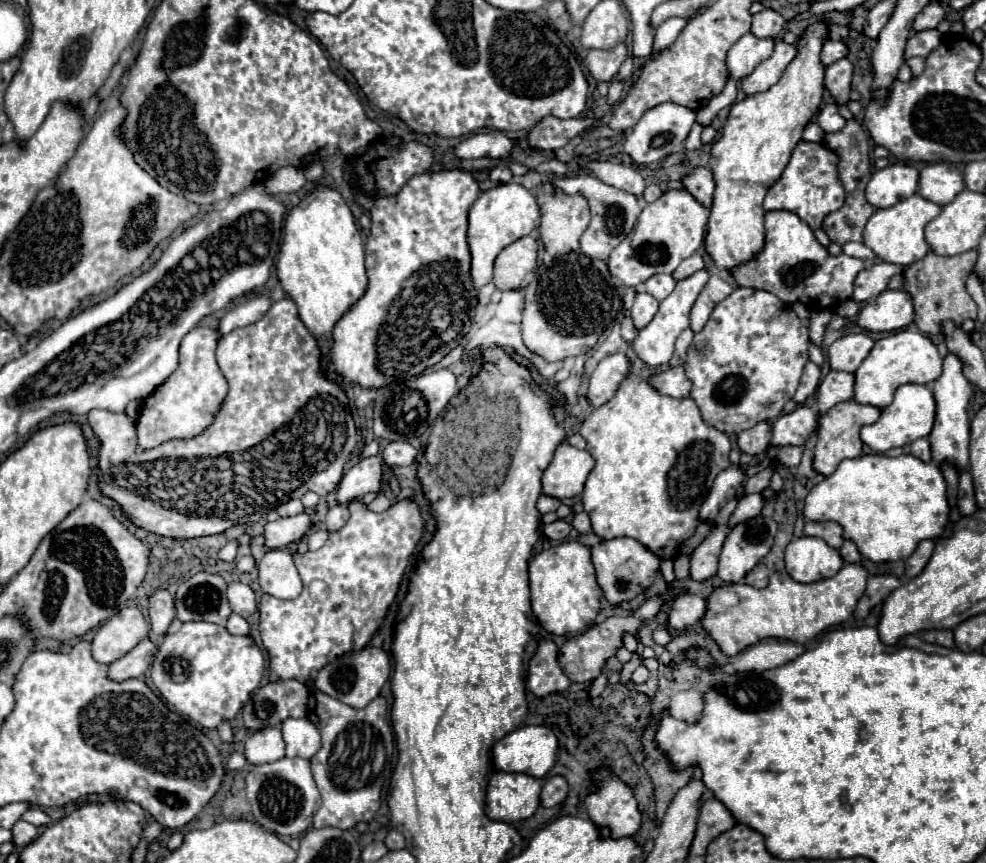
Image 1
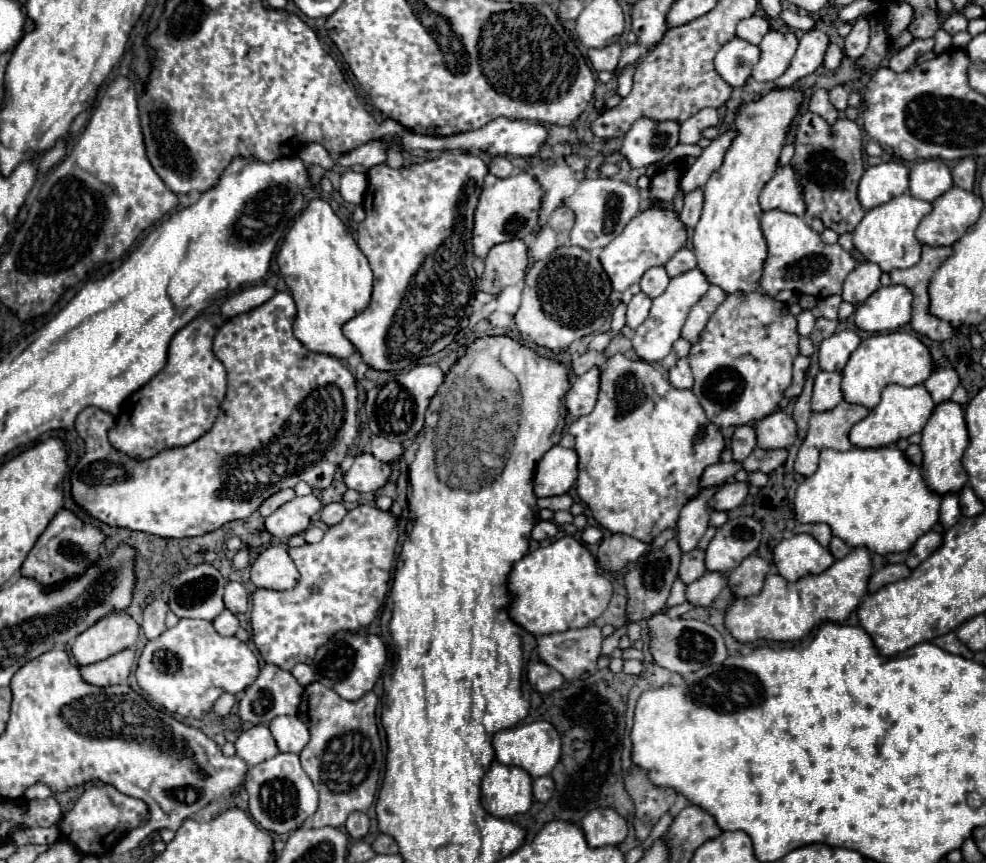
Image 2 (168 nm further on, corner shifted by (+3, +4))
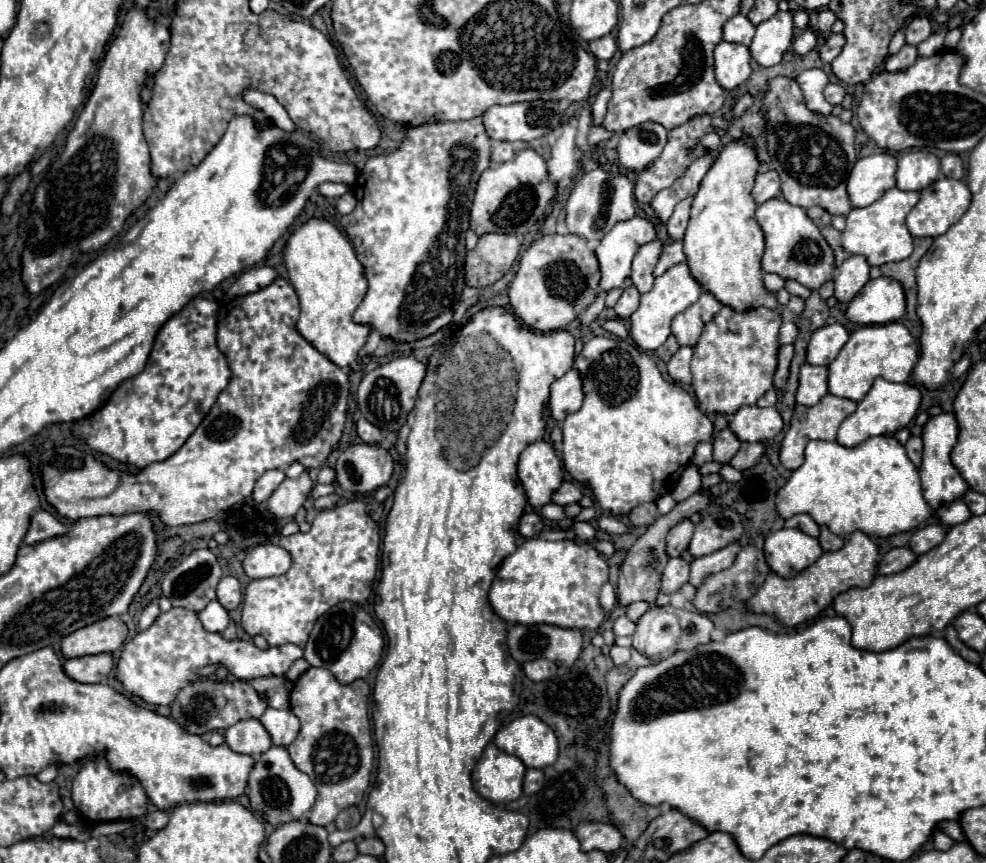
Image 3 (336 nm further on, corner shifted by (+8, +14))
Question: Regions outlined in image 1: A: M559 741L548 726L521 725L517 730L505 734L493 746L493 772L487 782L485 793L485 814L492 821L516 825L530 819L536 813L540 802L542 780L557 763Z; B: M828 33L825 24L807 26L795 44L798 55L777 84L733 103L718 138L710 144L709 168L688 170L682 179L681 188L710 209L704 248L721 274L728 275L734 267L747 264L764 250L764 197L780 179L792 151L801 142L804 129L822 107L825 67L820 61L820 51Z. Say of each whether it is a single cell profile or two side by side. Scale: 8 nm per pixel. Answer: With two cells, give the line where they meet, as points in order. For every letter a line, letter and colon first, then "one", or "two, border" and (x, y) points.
A: two, border (494, 770), (521, 771), (541, 780)
B: two, border (710, 168), (714, 188), (709, 208)

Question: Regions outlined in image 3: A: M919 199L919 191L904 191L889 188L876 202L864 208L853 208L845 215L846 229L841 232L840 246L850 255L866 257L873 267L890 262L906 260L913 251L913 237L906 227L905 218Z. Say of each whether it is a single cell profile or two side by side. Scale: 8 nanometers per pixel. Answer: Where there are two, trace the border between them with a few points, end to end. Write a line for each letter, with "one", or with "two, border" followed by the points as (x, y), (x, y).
A: one

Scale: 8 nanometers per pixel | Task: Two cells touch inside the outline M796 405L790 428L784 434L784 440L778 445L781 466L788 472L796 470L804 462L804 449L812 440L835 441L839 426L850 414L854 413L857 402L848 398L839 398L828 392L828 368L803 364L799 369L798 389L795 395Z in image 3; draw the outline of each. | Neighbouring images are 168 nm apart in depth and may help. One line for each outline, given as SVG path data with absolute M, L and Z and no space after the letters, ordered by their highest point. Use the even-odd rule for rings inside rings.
M803 364L799 369L796 405L812 406L818 404L828 394L828 368Z
M826 394L821 398L818 404L812 406L795 406L792 419L790 420L790 428L784 434L784 440L778 445L779 460L781 466L788 472L796 470L804 462L804 449L806 444L812 440L835 441L839 426L842 421L850 414L854 413L857 407L857 402L848 400L848 398L839 398L832 394Z

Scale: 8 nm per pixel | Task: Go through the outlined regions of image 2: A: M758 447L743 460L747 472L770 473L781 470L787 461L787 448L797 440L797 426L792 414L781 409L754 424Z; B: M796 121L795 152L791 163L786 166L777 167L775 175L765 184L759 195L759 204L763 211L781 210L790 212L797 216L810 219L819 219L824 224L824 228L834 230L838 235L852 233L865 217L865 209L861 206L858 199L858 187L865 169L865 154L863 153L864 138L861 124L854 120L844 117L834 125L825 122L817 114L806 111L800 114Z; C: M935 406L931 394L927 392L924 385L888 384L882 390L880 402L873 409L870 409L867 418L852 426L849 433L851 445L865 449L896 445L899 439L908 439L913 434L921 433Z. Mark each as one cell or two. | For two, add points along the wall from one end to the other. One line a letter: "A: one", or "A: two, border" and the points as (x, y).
A: two, border (758, 447), (765, 449), (784, 447), (786, 449)
B: two, border (791, 163), (796, 181), (802, 189), (805, 203), (804, 216)
C: one

